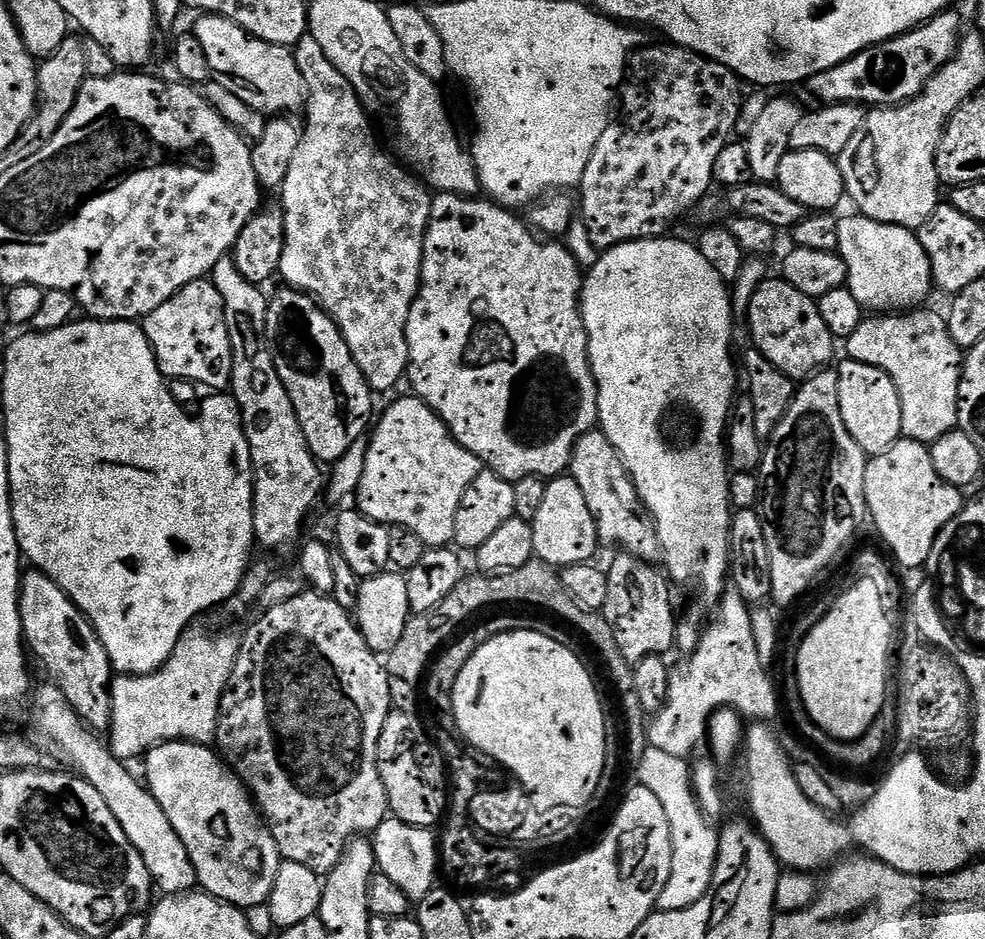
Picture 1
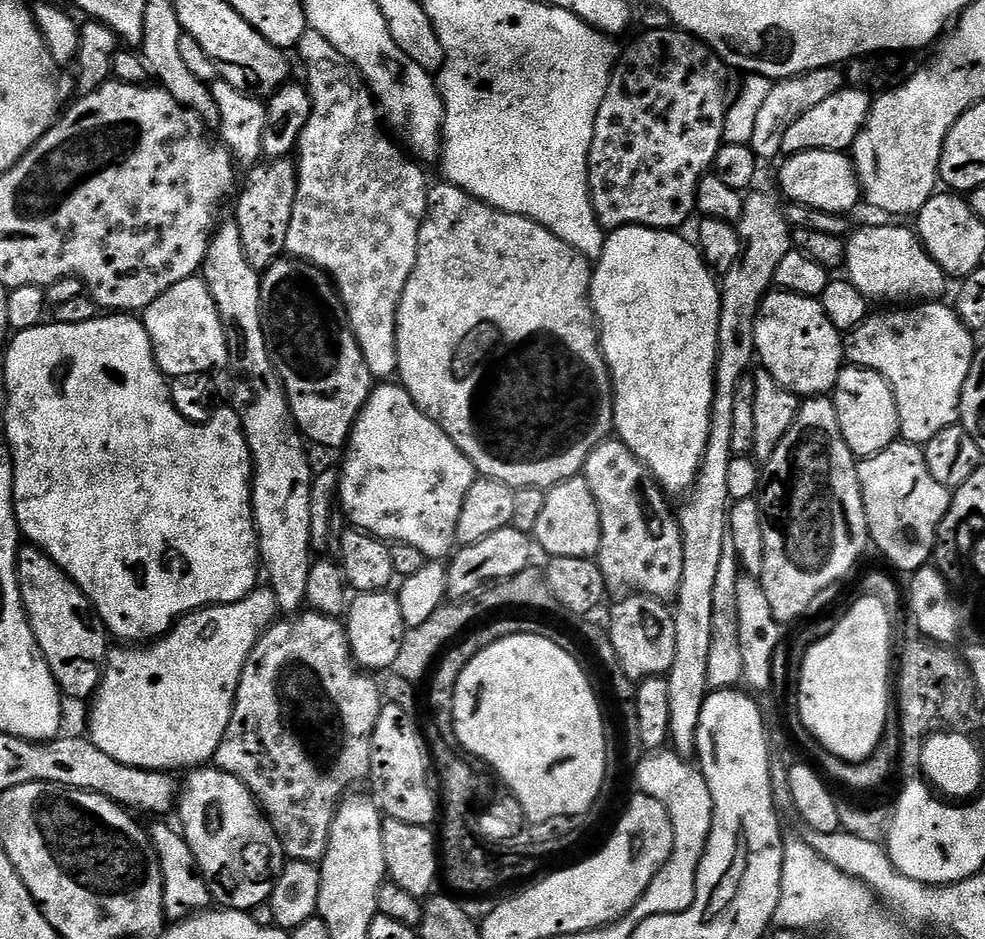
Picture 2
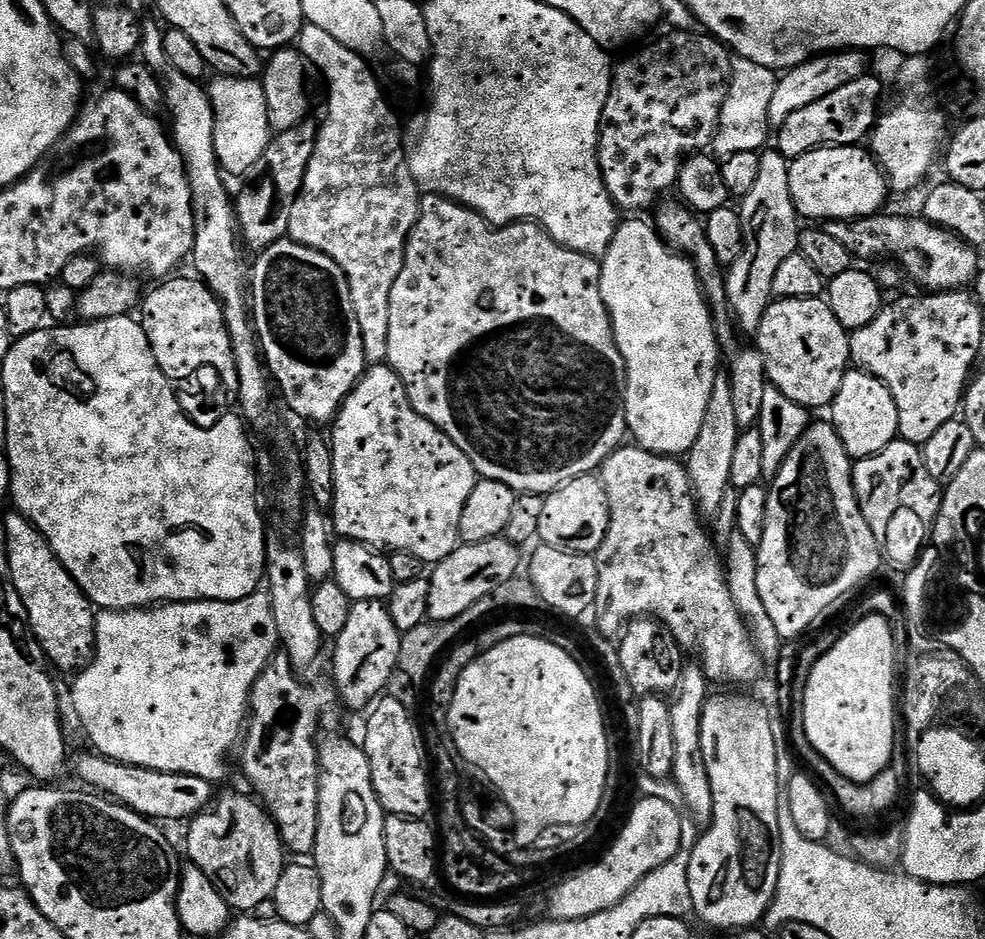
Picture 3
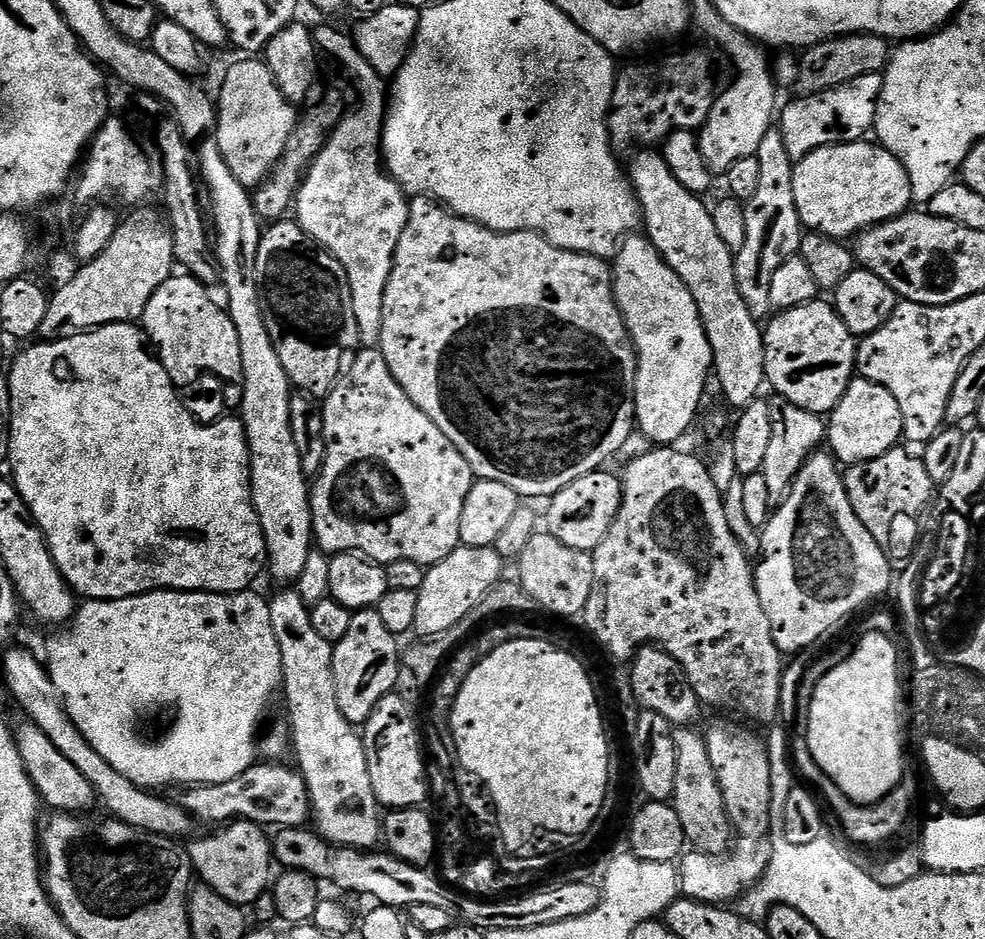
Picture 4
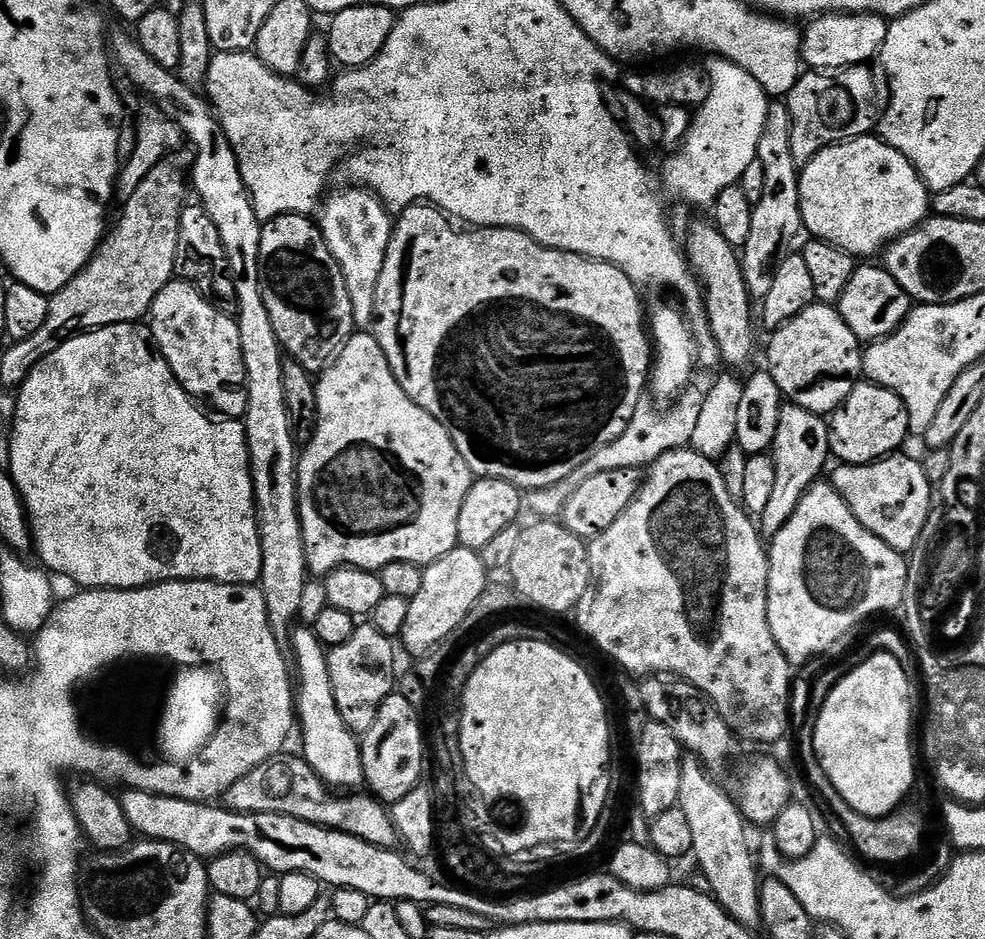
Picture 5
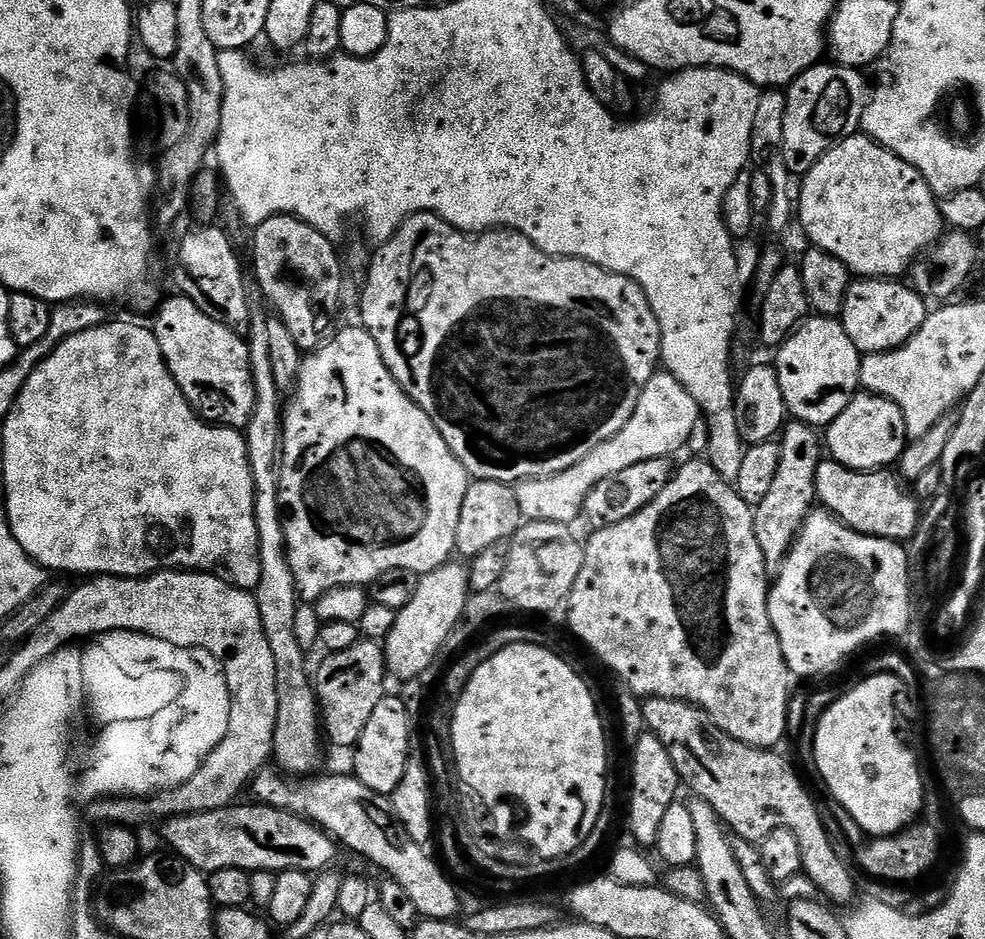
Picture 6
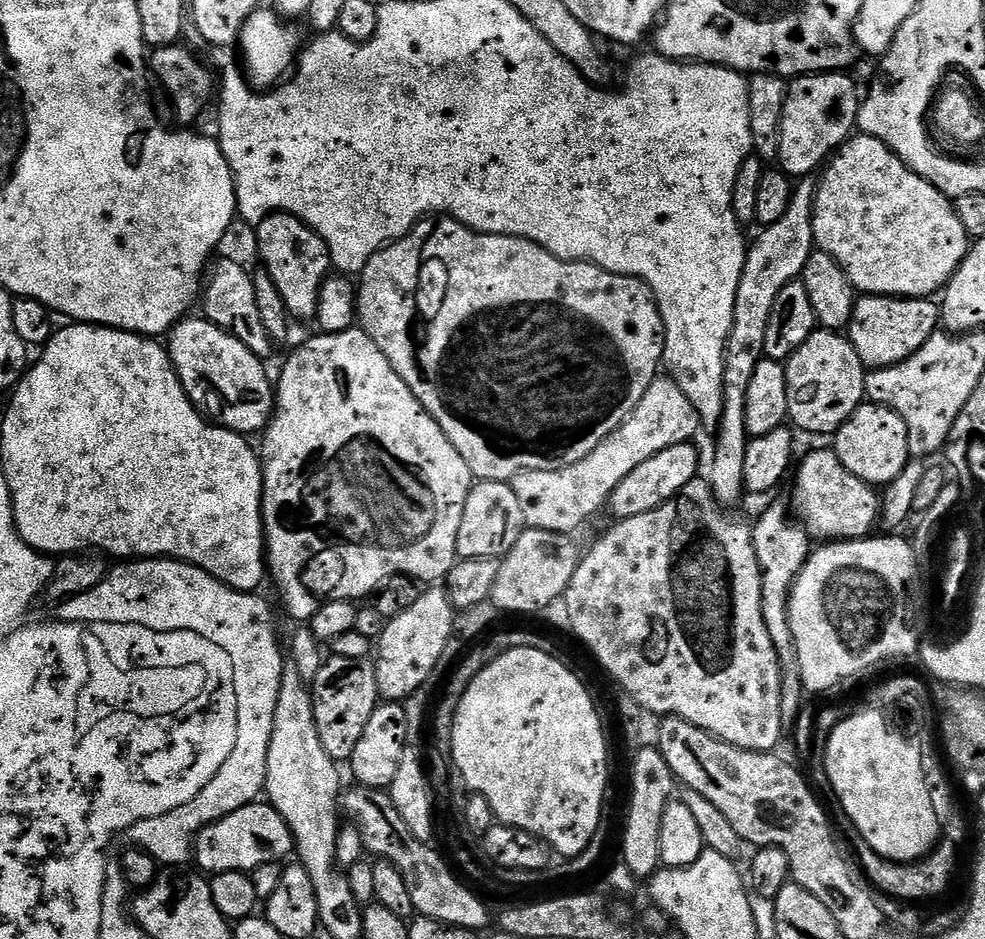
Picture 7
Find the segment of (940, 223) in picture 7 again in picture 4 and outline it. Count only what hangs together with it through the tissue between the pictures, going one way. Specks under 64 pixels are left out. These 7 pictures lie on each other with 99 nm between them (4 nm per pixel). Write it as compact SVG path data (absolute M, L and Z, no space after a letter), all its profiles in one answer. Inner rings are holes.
M868 143L831 144L828 148L819 148L806 158L795 161L792 169L794 206L800 215L801 225L808 232L820 232L824 236L847 241L876 224L893 220L895 216L900 216L913 207L910 178L902 162L894 154L887 152L879 143Z

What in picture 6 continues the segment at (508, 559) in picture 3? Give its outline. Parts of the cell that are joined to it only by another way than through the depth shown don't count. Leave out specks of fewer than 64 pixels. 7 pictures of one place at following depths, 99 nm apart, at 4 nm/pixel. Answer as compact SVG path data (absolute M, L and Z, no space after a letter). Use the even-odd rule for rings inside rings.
M449 562L420 576L414 598L410 598L410 602L397 612L394 630L390 630L388 637L382 641L387 671L391 675L393 672L397 681L420 677L440 653L442 642L446 642L450 630L454 630L454 622L462 618L470 595L468 570L463 563L456 563Z

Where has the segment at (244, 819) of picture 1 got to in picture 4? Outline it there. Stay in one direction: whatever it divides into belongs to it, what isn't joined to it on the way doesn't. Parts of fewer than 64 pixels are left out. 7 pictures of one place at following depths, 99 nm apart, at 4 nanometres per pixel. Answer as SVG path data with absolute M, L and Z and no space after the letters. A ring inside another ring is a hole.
M234 820L212 830L209 836L200 836L193 844L187 845L188 857L192 860L192 866L197 877L200 876L207 887L212 888L222 898L226 898L231 904L251 906L264 892L269 891L274 880L274 857L272 854L272 840L267 836L265 829L259 824L251 824L249 820Z

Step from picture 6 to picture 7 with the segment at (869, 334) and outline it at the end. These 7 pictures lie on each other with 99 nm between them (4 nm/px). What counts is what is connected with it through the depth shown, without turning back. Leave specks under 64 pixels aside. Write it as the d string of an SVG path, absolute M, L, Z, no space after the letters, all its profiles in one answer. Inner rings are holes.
M861 295L854 306L846 335L865 369L888 368L917 352L941 327L940 306L935 299L922 296Z

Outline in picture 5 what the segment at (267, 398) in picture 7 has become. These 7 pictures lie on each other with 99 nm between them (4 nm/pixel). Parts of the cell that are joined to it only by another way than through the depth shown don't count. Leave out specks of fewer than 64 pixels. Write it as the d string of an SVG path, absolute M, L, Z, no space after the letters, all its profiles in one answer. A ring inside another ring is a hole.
M174 278L168 283L161 292L154 298L152 303L152 310L150 313L150 331L152 333L153 341L161 356L166 358L166 362L170 366L170 370L174 374L174 378L184 387L184 391L189 396L195 398L197 401L203 402L203 400L209 400L214 407L217 408L219 415L224 418L240 418L243 417L246 406L248 405L248 387L244 385L246 382L246 366L244 365L244 359L242 358L242 338L238 334L238 326L235 319L229 313L220 311L219 308L214 307L212 303L203 296L199 290L197 290L195 283L189 282L184 278Z

